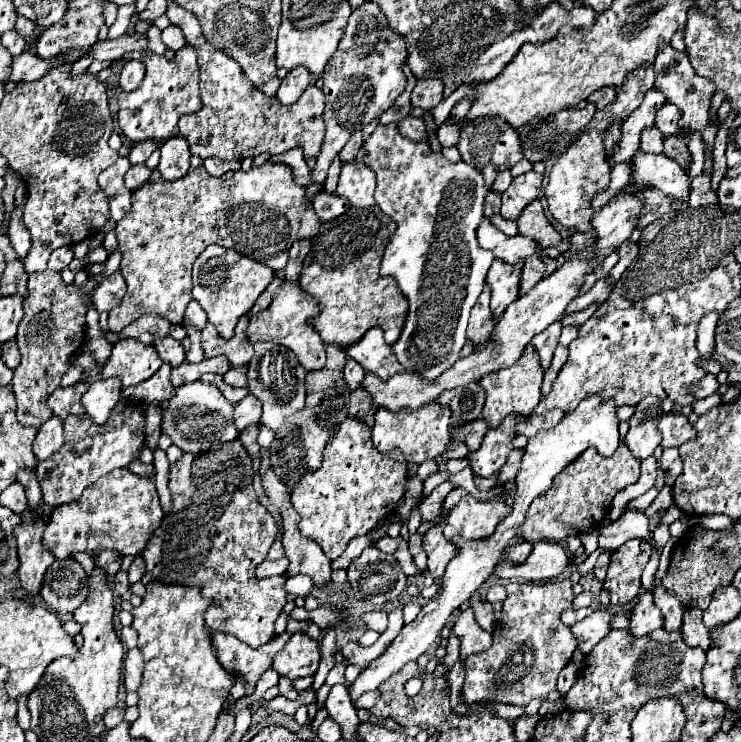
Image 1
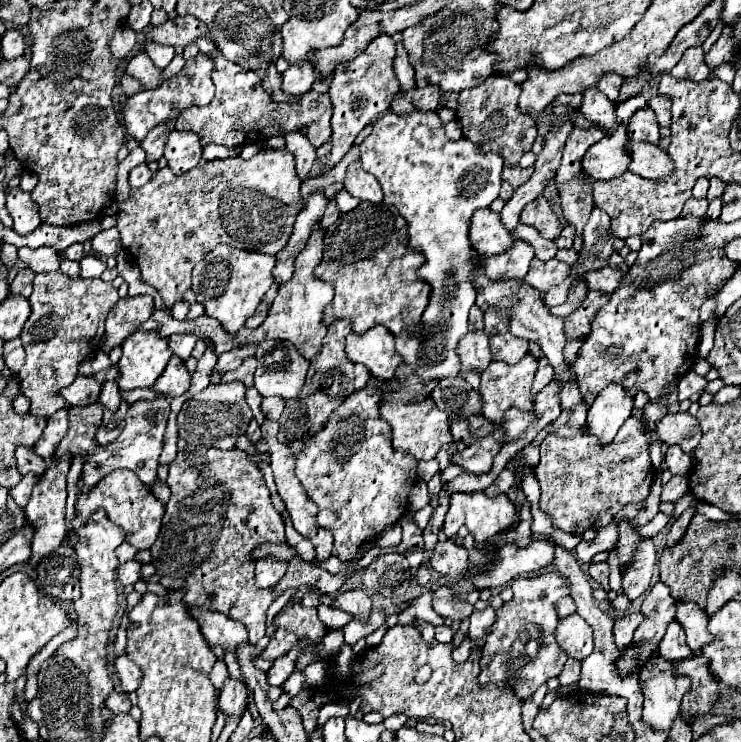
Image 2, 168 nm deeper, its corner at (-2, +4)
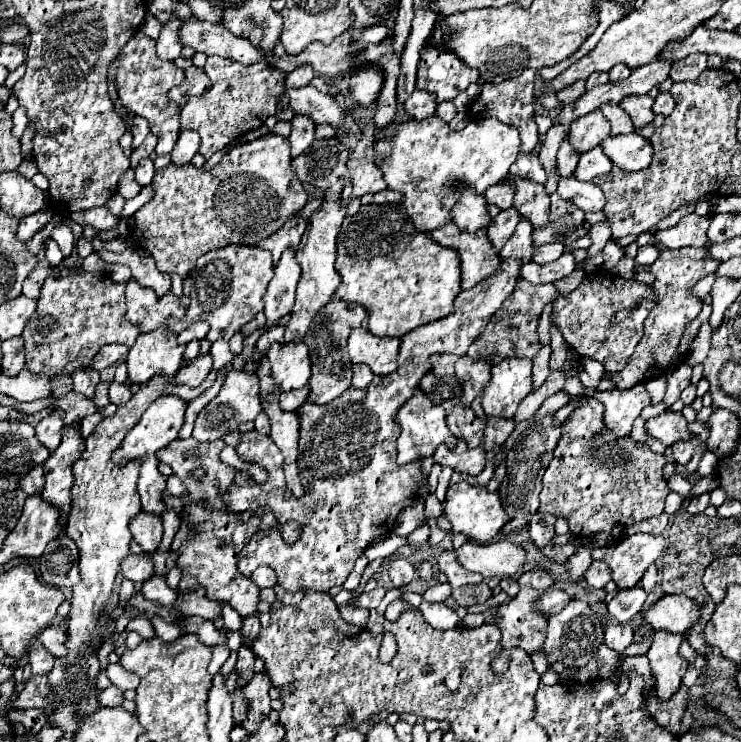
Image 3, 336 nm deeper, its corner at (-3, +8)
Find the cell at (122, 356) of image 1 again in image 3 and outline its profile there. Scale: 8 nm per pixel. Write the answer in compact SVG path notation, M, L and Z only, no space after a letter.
M167 326L139 334L127 354L129 380L135 384L145 384L157 374L171 378L185 358L183 350L185 346L177 344L177 336L169 332Z

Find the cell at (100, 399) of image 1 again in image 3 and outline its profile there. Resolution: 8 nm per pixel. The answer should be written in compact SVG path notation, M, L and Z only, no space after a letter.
M111 382L109 386L109 398L113 404L121 406L121 404L127 404L129 398L131 398L131 392L129 392L129 386L127 384L117 384L117 382Z

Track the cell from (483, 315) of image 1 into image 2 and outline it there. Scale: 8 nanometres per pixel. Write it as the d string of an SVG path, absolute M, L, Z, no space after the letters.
M482 328L464 334L464 338L456 346L456 354L460 356L460 372L484 372L492 362L488 338Z

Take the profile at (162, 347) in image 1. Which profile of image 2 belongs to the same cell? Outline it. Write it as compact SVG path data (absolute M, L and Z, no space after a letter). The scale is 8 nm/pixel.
M172 334L170 336L170 350L178 358L186 360L186 358L190 358L196 342L198 342L198 336L194 336L194 334Z

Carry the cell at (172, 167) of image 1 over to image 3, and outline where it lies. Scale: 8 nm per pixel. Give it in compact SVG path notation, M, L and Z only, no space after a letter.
M181 130L179 140L175 144L175 148L171 150L171 160L175 166L183 166L189 164L191 158L199 152L199 138L197 132L191 130Z

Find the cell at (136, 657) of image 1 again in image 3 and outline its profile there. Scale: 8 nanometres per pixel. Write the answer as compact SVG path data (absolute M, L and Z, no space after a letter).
M119 662L117 664L109 664L105 668L105 674L111 680L111 684L121 688L121 690L135 690L139 686L139 676L135 672L125 670Z

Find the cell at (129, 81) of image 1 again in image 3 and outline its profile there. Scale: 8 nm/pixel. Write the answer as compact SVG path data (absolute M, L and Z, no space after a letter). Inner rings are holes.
M141 30L125 44L119 52L121 64L117 68L117 92L119 100L125 108L137 110L139 116L145 116L151 124L151 132L157 136L155 154L163 156L169 154L179 136L179 108L167 100L167 90L183 82L183 70L177 68L173 62L159 60L155 54L155 40L145 36ZM143 112L143 114L141 114Z

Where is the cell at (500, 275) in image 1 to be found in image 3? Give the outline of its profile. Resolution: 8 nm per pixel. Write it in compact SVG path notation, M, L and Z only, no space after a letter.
M521 218L521 222L517 224L513 236L505 242L505 246L501 248L499 258L501 260L521 260L521 262L529 262L533 256L533 240L531 240L531 232L533 226L529 226L529 222L525 222L525 218Z

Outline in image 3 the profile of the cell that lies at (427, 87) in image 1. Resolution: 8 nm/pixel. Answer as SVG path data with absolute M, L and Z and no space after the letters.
M415 90L405 102L405 110L411 118L427 118L429 114L435 114L435 108L435 94L429 94L425 90Z

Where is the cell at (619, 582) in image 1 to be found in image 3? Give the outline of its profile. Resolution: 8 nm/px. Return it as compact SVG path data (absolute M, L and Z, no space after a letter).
M651 564L651 566L645 570L645 574L643 574L643 578L641 578L641 584L643 584L643 590L645 590L645 592L651 592L651 590L653 590L653 586L657 584L657 566L655 566L655 564Z

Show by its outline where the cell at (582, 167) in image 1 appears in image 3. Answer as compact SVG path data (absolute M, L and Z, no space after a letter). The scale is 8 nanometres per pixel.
M593 110L577 120L573 120L571 132L569 132L569 144L577 154L583 154L595 146L599 146L611 132L609 122L601 114L601 110Z

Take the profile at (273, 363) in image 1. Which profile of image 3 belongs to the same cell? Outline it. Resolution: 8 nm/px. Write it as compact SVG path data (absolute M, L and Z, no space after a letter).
M273 342L267 358L271 362L271 378L281 390L297 390L307 386L311 376L311 362L307 346L293 342Z

